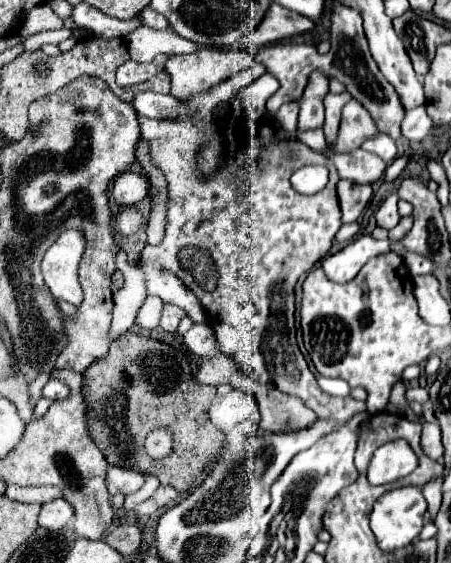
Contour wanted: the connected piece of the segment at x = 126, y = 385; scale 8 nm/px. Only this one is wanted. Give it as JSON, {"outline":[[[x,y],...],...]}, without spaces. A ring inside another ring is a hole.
{"outline":[[[125,332],[119,338],[115,338],[109,346],[109,354],[101,360],[93,362],[83,372],[83,400],[87,404],[87,426],[91,438],[97,442],[97,448],[103,452],[105,460],[109,464],[131,468],[141,474],[153,474],[161,480],[165,486],[173,486],[179,492],[187,492],[191,484],[197,480],[197,476],[203,474],[203,470],[219,456],[219,450],[223,448],[225,434],[217,430],[209,422],[209,406],[215,398],[213,386],[199,386],[191,374],[189,360],[179,350],[171,348],[169,344],[163,344],[153,338],[143,338],[133,332]],[[165,428],[173,434],[173,450],[163,460],[153,460],[145,452],[145,436],[153,430]]]}

